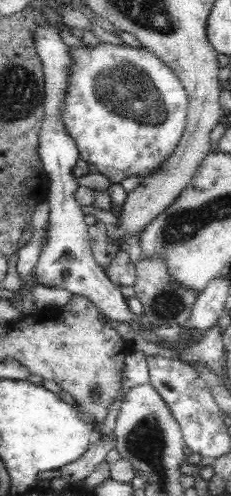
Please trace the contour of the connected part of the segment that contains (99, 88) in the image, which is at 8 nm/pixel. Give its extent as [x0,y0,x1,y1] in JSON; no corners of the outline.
[62,43,188,183]

